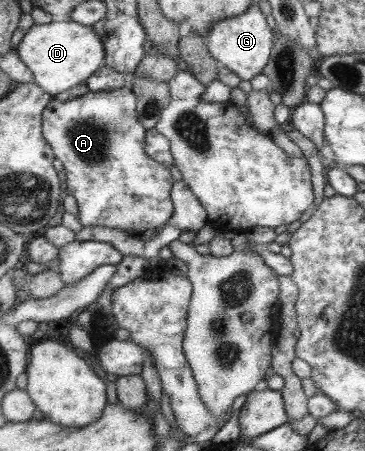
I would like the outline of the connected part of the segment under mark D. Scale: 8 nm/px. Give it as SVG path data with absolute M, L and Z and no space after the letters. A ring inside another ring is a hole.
M54 19L47 24L34 24L17 47L19 59L32 71L34 82L49 95L67 91L88 77L104 63L103 42L90 26L69 19Z

